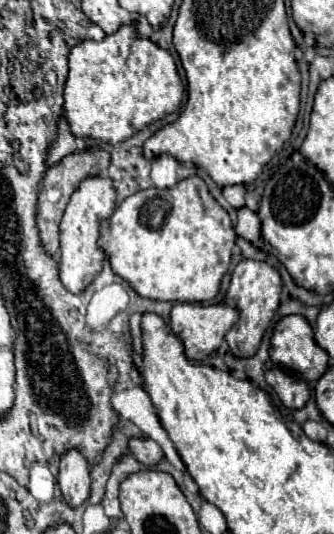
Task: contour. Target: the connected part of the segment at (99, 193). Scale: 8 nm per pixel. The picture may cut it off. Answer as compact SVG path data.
M102 176L86 178L78 186L78 190L74 190L70 202L68 202L59 226L60 280L74 294L82 292L102 270L106 254L98 244L100 242L100 220L108 218L114 212L114 206L116 206L114 182L110 182L110 178L102 178Z

